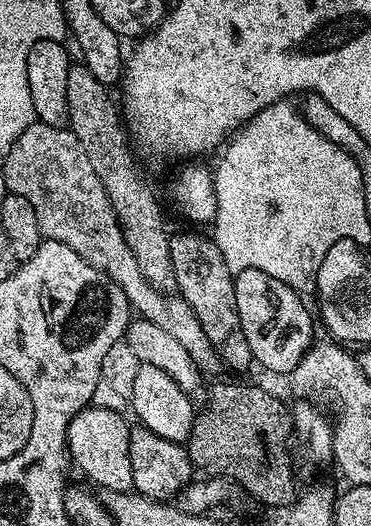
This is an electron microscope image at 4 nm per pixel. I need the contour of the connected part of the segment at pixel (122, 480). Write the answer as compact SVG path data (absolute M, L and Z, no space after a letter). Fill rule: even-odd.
M91 405L76 413L67 429L68 451L73 464L77 464L84 474L109 492L129 492L132 489L131 428L122 416L119 410L109 409L106 405Z

